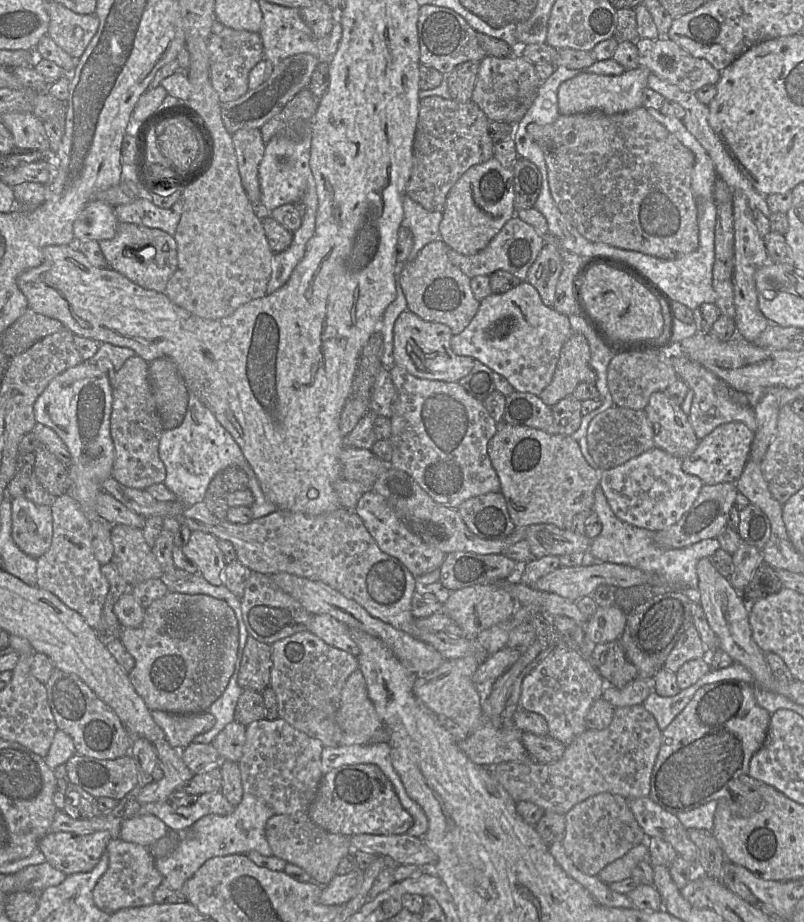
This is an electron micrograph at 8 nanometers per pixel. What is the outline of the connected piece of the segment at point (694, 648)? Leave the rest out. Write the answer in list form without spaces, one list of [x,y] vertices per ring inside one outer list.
[[[691,623],[672,648],[664,667],[676,673],[684,663],[702,657],[706,657],[706,651],[695,625]]]

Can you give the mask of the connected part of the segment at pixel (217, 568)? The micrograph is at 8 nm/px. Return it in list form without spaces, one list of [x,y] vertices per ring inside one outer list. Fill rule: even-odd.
[[[192,531],[189,542],[181,548],[185,556],[197,566],[198,573],[214,586],[223,584],[223,572],[226,566],[217,540],[212,534]]]

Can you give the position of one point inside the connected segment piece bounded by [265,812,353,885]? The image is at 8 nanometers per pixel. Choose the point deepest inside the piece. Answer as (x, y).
(295, 838)

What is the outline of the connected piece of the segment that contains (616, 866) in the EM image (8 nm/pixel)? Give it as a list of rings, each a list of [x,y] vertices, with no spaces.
[[[644,841],[630,849],[622,857],[608,864],[597,876],[608,885],[632,877],[634,868],[641,861],[648,859],[648,855],[649,848],[647,842]]]

